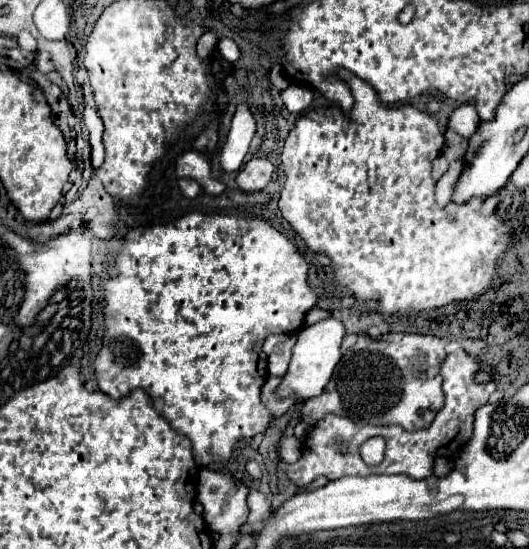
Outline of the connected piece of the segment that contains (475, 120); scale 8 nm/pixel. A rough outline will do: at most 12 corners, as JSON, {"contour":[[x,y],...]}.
{"contour":[[470,103],[456,107],[448,127],[464,139],[478,129],[480,117]]}

